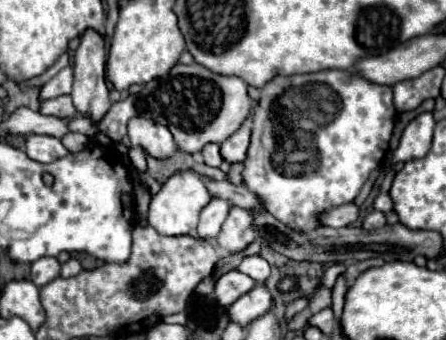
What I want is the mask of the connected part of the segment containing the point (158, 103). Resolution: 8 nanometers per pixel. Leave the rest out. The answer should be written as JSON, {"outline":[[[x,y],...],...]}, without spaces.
{"outline":[[[177,64],[173,70],[169,70],[167,76],[147,82],[139,94],[131,94],[129,98],[115,102],[99,122],[89,118],[75,118],[67,124],[71,132],[85,134],[89,140],[105,134],[111,142],[119,144],[127,132],[127,122],[133,116],[153,118],[157,124],[165,124],[171,130],[181,152],[195,154],[201,152],[201,148],[209,142],[225,142],[247,120],[253,108],[253,100],[249,98],[247,88],[249,86],[237,76],[221,76],[201,64]]]}

